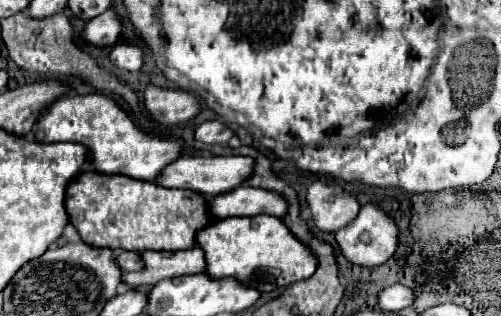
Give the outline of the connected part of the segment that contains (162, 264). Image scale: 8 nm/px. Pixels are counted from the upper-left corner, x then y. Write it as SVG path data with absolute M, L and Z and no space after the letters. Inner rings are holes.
M191 247L185 251L143 251L143 269L135 273L123 273L123 283L133 289L147 289L163 279L179 275L203 273L203 251Z

